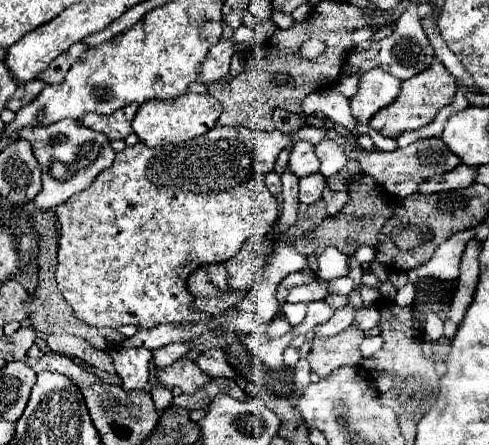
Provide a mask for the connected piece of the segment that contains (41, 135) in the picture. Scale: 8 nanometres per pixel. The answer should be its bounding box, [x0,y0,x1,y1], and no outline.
[18,120,115,215]

